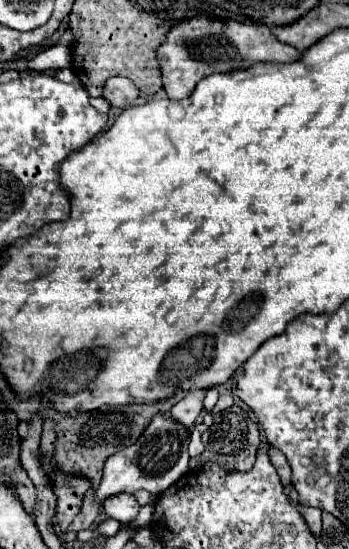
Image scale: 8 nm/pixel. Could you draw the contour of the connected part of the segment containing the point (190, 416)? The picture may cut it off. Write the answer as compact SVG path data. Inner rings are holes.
M191 390L183 400L179 400L173 408L171 408L171 418L177 420L179 424L183 424L185 428L191 428L199 416L199 412L203 410L203 398L205 398L205 390Z

